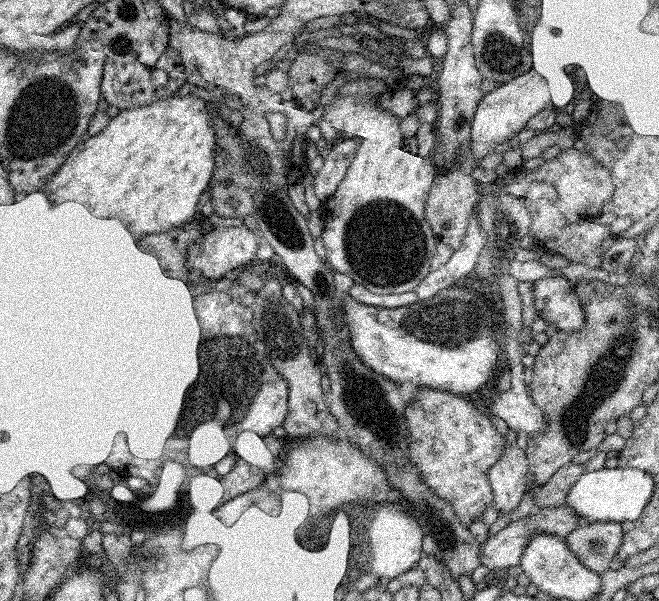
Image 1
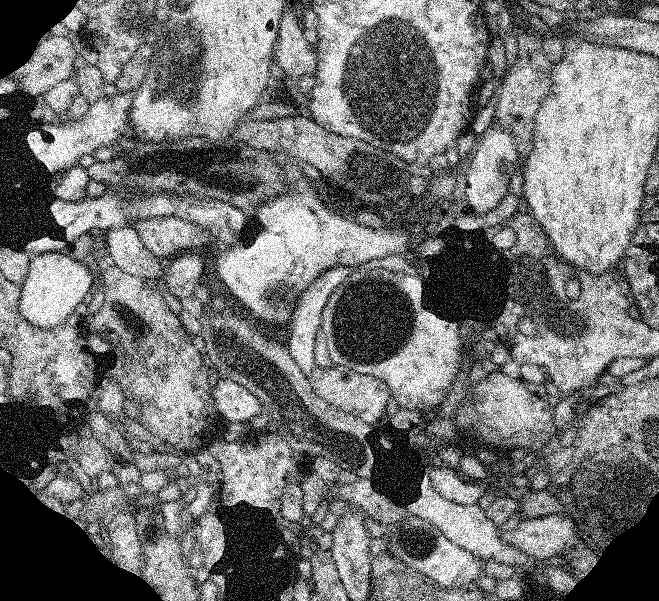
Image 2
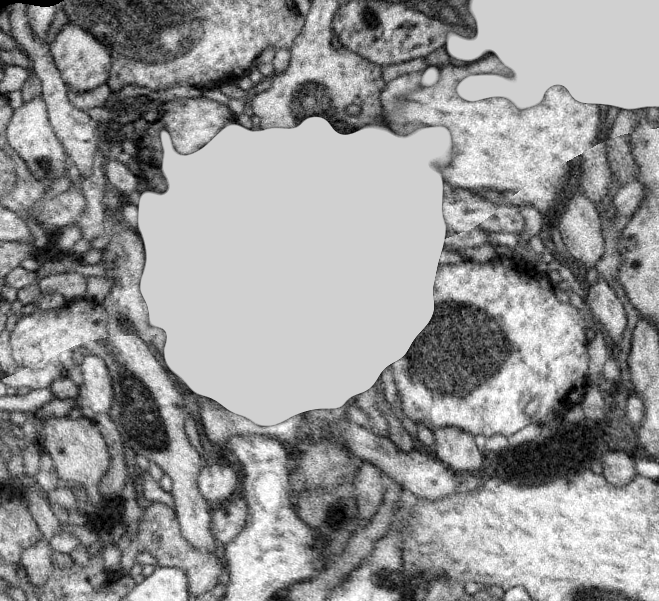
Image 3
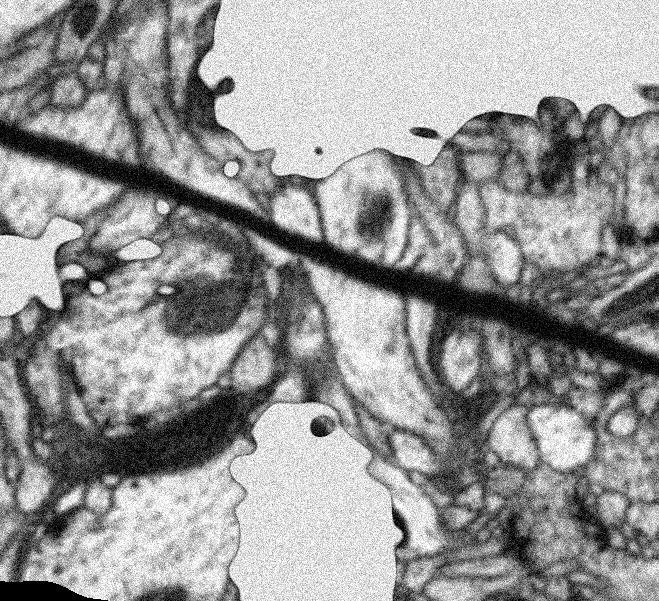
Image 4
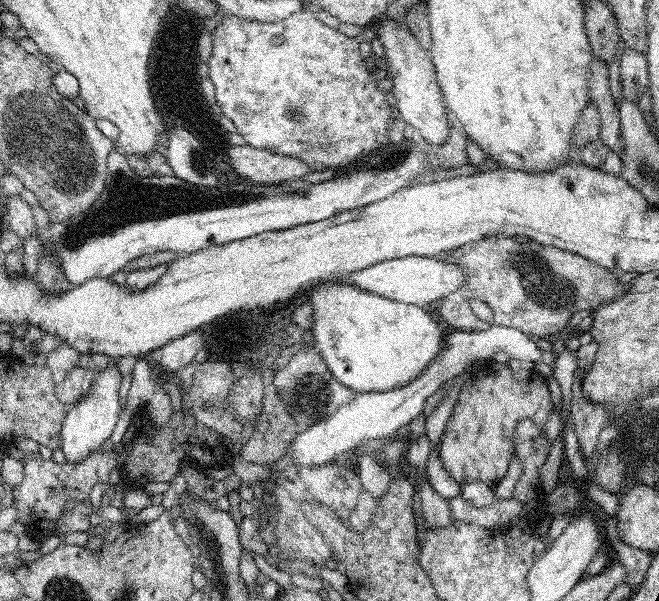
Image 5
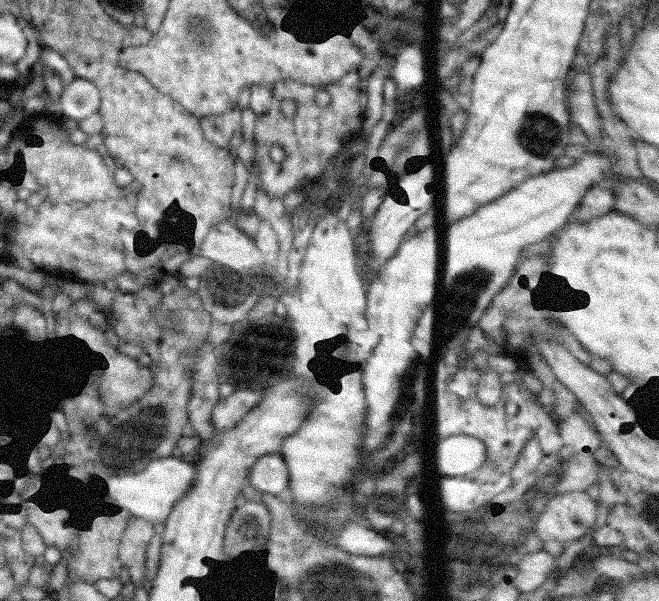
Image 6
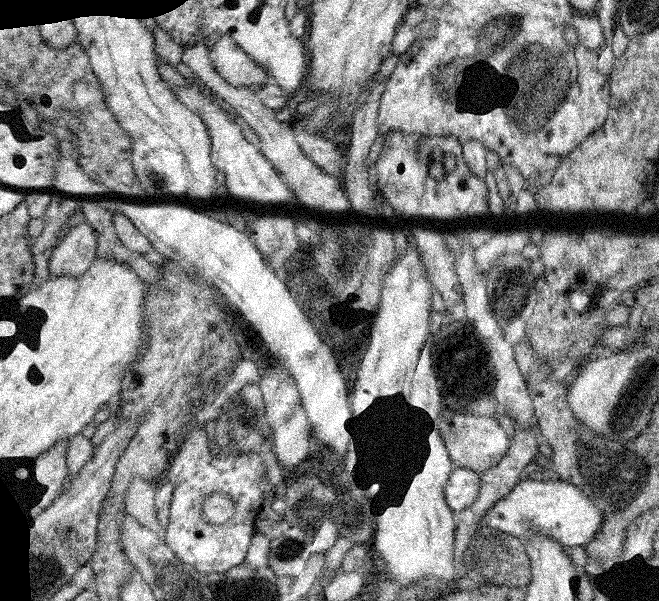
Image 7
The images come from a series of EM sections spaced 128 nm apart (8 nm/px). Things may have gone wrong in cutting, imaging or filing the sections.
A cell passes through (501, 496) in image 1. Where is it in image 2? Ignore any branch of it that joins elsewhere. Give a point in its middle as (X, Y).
(126, 251)

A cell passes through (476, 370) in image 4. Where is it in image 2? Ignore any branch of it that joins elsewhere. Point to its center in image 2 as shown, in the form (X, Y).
(180, 276)

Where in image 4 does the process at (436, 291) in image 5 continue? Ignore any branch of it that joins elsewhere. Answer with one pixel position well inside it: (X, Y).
(300, 224)

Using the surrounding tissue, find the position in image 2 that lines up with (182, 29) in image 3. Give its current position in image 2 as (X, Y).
(618, 459)

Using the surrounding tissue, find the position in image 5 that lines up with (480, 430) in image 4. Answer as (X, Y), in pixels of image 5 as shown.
(121, 369)

